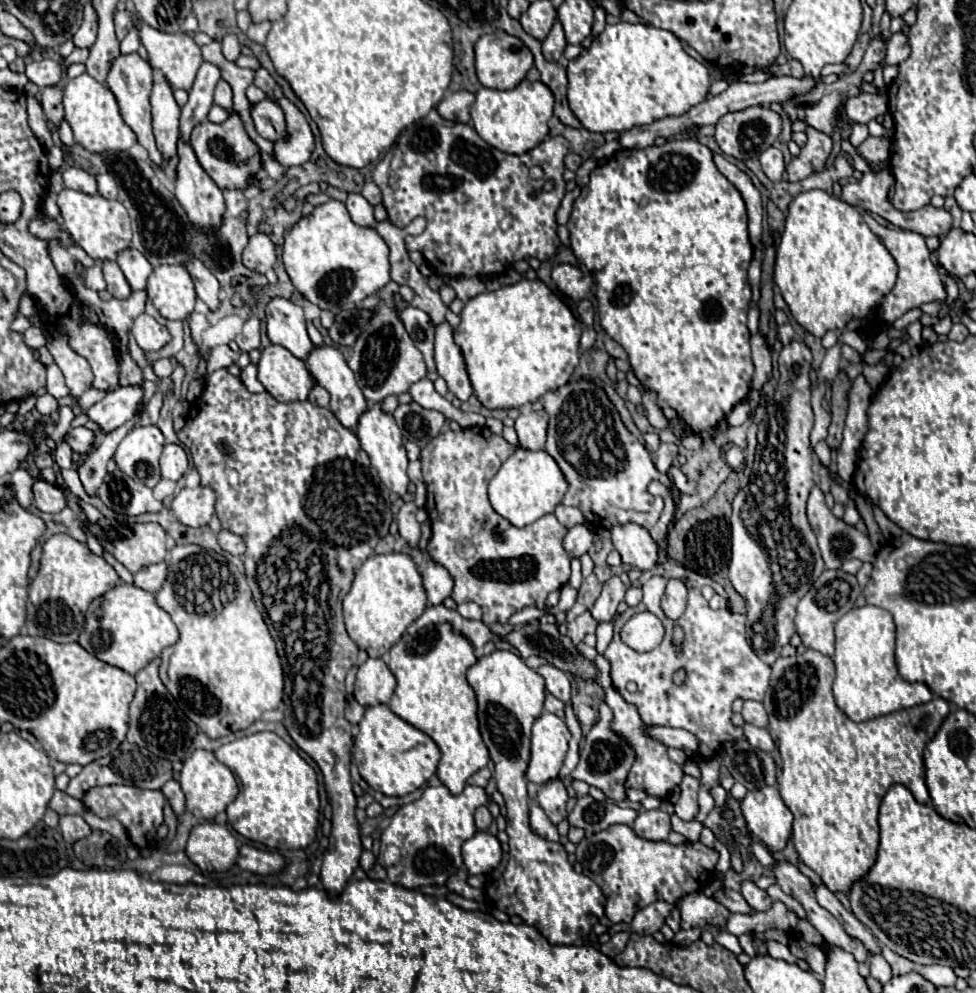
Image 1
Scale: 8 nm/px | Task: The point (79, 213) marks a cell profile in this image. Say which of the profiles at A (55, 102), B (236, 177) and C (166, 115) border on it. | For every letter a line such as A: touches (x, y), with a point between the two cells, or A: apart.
A: apart
B: apart
C: apart

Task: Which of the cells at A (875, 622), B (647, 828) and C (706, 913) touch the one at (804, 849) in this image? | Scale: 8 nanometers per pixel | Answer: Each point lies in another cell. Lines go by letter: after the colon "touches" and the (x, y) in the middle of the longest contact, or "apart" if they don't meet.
A: touches (868, 719)
B: apart
C: apart

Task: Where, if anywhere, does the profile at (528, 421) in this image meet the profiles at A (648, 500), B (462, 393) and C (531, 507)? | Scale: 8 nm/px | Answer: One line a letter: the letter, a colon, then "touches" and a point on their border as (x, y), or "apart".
A: touches (547, 426)
B: apart
C: touches (530, 450)

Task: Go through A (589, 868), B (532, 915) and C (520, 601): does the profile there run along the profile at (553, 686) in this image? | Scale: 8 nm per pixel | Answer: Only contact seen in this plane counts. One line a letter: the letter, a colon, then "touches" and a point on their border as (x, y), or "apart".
A: apart
B: touches (543, 679)
C: apart

